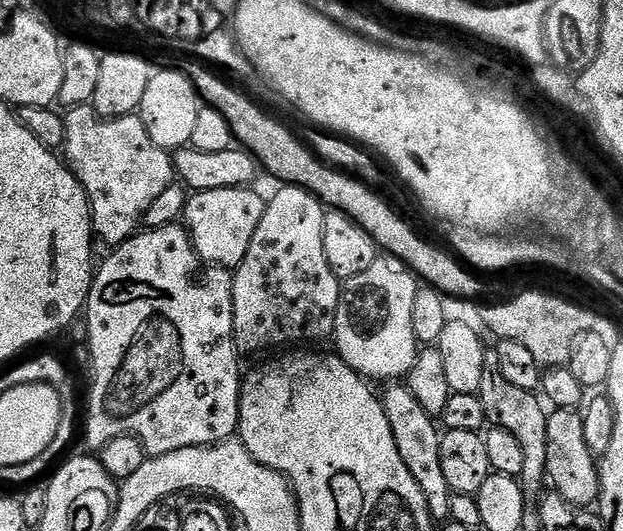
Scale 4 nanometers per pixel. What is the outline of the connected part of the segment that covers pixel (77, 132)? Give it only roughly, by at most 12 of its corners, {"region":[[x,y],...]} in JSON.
{"region":[[66,110],[67,168],[107,247],[173,184],[138,115]]}

